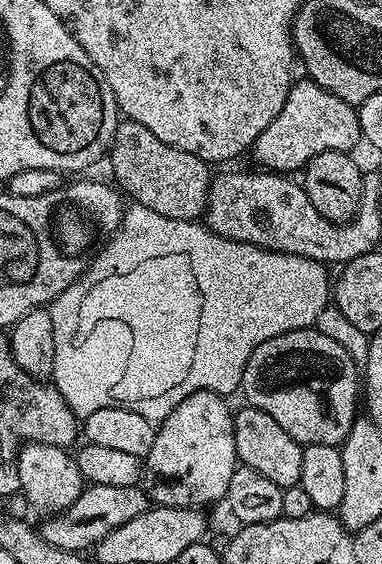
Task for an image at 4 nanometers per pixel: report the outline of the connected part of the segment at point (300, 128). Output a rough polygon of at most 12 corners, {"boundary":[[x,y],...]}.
{"boundary":[[296,81],[253,155],[299,172],[321,152],[351,152],[358,109]]}

